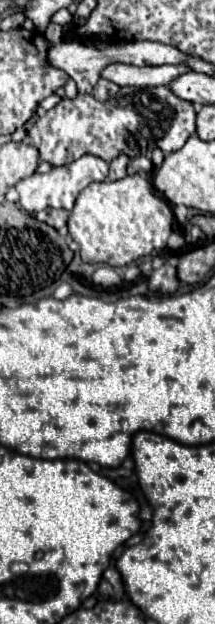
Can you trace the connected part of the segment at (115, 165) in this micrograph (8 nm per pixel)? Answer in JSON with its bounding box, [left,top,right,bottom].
[109,156,129,180]

